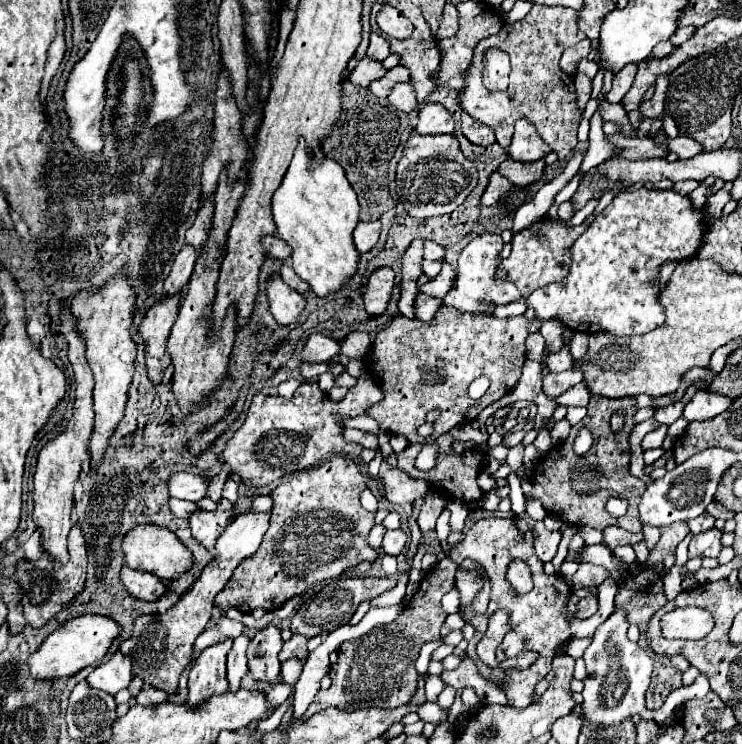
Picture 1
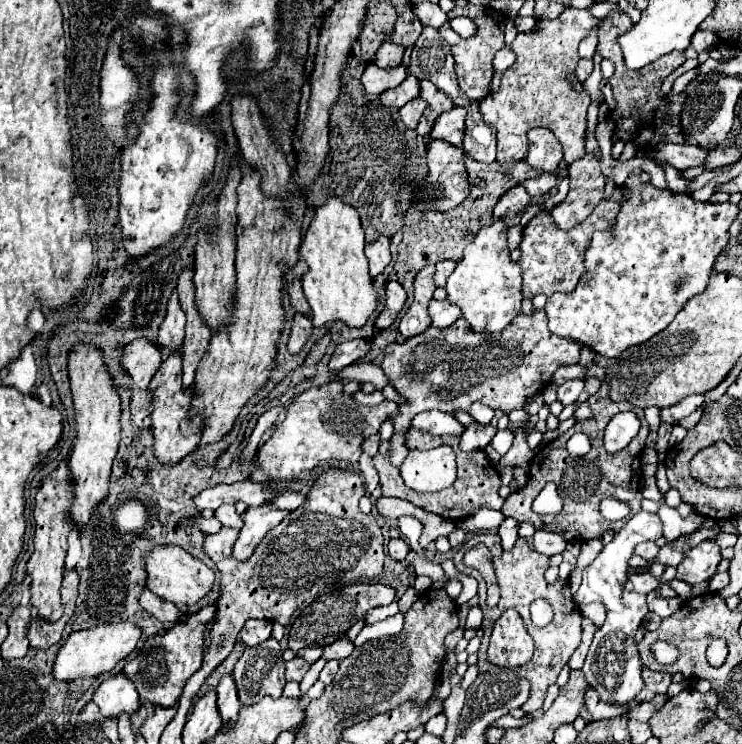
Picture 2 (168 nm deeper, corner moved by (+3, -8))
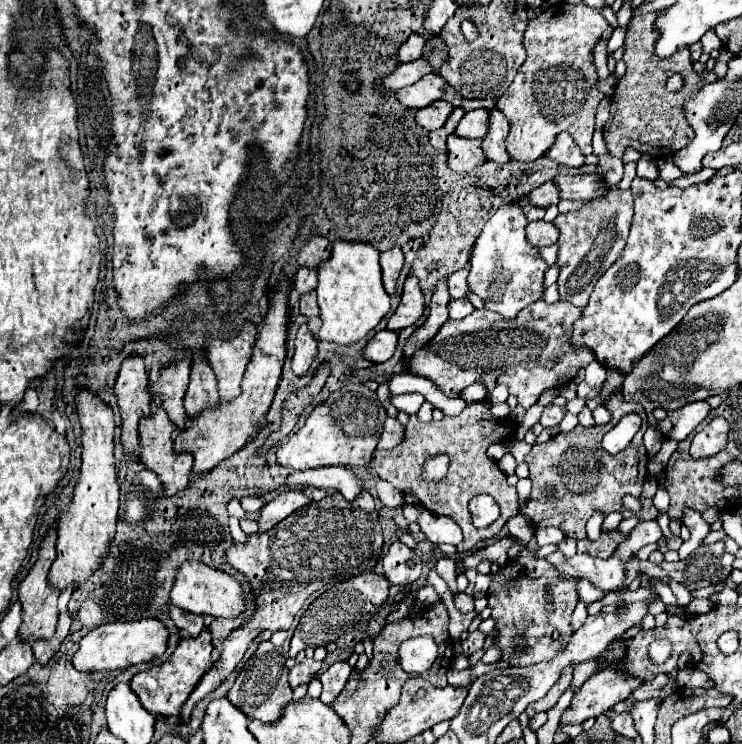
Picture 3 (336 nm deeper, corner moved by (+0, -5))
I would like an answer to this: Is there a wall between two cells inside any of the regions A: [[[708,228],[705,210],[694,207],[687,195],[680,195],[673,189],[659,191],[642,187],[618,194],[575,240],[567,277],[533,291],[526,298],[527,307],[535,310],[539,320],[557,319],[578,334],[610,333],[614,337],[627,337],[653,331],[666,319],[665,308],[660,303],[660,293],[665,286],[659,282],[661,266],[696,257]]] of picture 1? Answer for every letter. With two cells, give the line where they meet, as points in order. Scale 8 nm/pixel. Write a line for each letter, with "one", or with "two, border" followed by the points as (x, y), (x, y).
A: one

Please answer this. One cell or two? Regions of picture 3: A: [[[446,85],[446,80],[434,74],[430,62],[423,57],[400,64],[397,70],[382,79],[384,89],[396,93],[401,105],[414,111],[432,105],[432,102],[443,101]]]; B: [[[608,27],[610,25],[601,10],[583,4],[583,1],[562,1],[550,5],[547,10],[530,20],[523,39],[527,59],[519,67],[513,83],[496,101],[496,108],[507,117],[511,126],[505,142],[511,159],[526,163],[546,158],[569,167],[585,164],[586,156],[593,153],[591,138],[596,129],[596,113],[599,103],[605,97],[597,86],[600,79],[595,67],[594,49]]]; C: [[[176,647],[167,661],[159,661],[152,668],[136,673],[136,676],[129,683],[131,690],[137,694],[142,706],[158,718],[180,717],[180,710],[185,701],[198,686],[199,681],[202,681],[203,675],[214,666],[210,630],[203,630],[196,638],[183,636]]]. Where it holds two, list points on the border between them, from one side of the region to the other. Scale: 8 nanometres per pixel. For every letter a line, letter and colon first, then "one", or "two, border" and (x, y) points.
A: two, border (432, 73), (427, 73), (413, 83), (405, 85), (396, 93)
B: two, border (585, 156), (572, 140), (570, 134), (564, 130), (554, 139), (543, 155), (544, 157)
C: one

